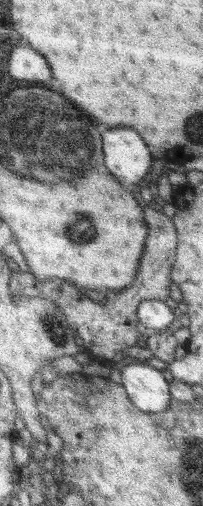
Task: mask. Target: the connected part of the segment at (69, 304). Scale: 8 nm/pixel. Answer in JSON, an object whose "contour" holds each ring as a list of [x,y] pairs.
{"contour":[[[147,222],[149,236],[145,241],[142,257],[133,282],[122,289],[106,291],[102,302],[95,302],[88,296],[77,292],[73,286],[69,286],[64,280],[47,280],[37,282],[37,296],[55,300],[57,306],[63,310],[68,324],[71,324],[75,335],[83,340],[83,348],[93,358],[101,359],[106,363],[114,364],[122,360],[122,352],[135,344],[141,344],[143,337],[137,331],[138,318],[136,310],[143,300],[160,300],[165,302],[169,298],[170,272],[176,259],[178,238],[175,234],[175,226],[171,222]]]}

